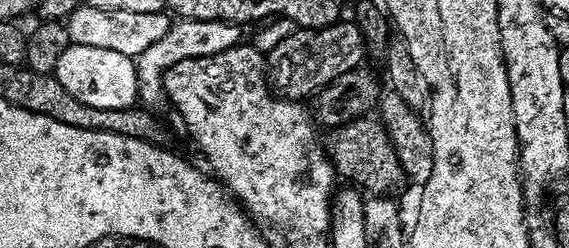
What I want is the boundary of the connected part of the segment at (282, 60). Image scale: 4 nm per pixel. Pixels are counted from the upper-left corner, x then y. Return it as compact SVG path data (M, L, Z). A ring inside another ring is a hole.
M355 21L293 30L290 37L282 37L282 41L278 41L278 45L274 45L266 55L275 94L293 101L307 100L307 95L315 96L342 73L361 66L365 59L364 37Z

